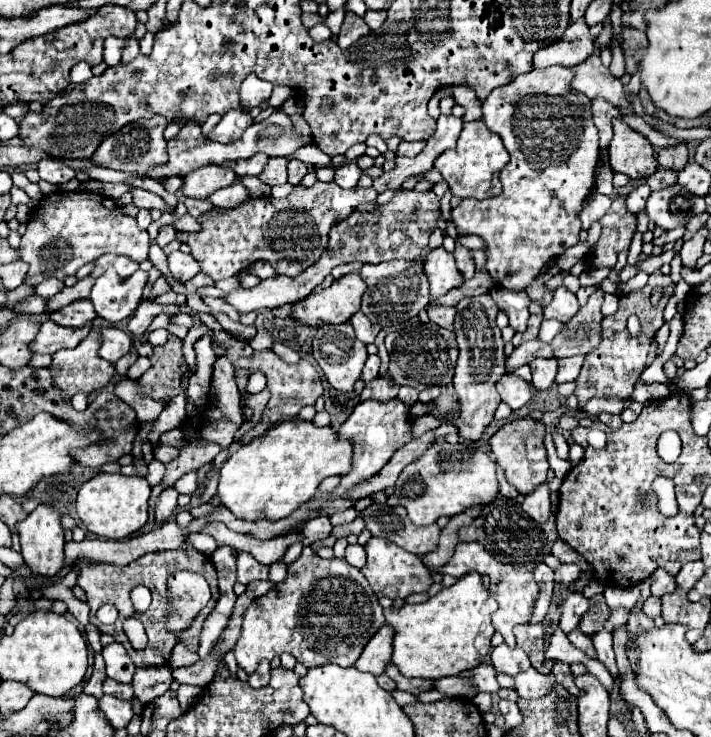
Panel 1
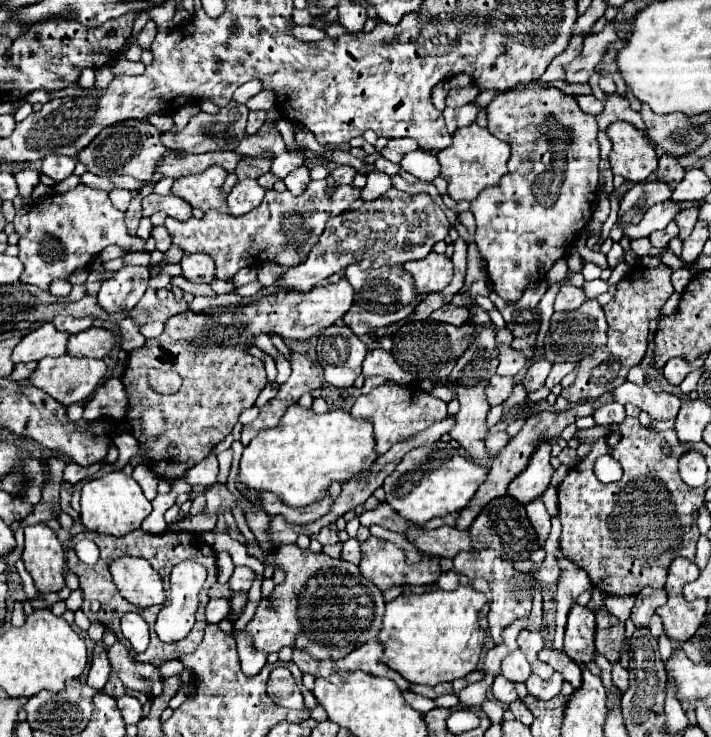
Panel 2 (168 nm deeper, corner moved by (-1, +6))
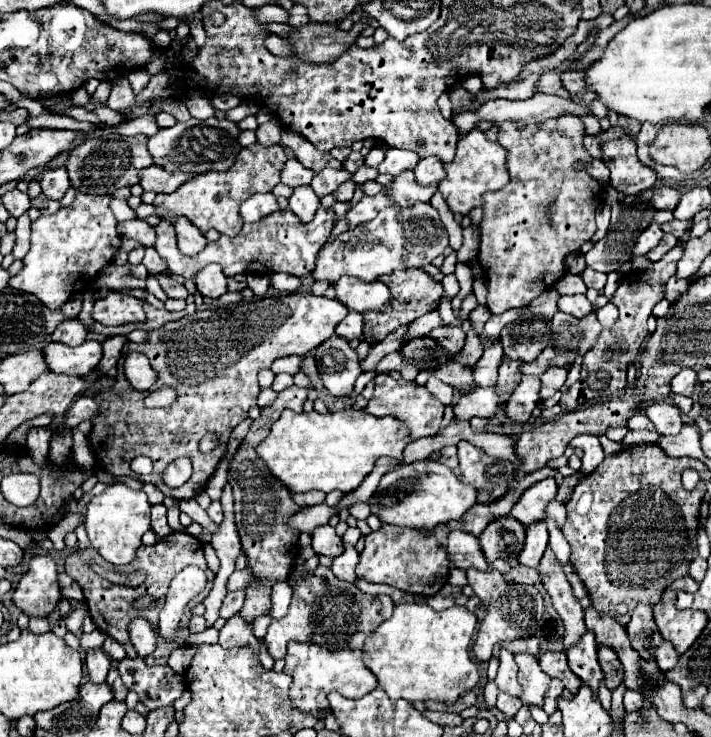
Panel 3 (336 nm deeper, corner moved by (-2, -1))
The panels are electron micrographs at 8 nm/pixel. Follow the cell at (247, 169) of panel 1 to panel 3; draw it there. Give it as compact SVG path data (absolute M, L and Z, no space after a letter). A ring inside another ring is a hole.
M149 166L149 168L143 168L139 178L141 178L139 184L141 184L143 190L169 194L169 192L175 192L183 182L193 178L193 174L183 174L183 172L169 174L163 168L159 168L159 166Z

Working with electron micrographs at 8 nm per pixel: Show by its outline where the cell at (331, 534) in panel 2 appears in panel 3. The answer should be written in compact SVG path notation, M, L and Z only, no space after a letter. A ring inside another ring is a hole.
M325 524L323 528L315 528L313 532L313 550L323 556L339 556L343 554L343 540L335 534L335 530Z

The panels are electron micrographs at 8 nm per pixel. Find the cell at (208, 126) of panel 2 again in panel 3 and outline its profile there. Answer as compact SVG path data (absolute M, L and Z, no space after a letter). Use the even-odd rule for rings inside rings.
M191 118L189 122L175 124L171 128L161 128L155 136L147 140L147 150L153 156L153 164L167 168L169 170L181 170L181 172L195 172L195 174L205 174L205 172L225 172L233 166L241 146L237 144L239 128L231 120L197 120Z

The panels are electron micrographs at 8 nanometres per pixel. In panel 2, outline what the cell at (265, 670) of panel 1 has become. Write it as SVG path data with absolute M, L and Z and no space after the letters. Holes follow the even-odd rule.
M242 631L242 633L236 633L236 643L238 643L238 657L240 657L240 665L242 665L242 671L244 675L252 677L252 675L258 675L260 669L266 665L266 653L262 651L256 651L252 649L252 645L248 643L248 635Z

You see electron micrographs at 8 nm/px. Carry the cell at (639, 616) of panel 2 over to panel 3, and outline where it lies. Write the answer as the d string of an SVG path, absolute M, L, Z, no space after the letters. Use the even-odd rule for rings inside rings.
M639 604L631 616L631 622L625 626L625 630L631 640L631 648L639 654L639 658L651 656L651 660L655 660L655 648L663 640L653 620L653 606Z

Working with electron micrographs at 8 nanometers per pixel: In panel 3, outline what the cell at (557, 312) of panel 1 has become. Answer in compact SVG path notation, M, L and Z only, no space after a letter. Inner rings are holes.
M577 294L577 296L561 296L559 298L559 310L565 314L571 314L575 318L583 318L589 312L593 312L593 306L585 294Z

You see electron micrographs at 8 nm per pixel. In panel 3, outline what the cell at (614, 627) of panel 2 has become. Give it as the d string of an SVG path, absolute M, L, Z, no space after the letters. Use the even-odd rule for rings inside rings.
M599 646L599 664L605 674L605 686L613 692L623 682L623 668L615 652L607 646Z

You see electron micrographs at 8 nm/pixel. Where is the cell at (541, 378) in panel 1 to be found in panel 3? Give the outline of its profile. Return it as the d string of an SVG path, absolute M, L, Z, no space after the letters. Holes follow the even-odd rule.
M523 376L505 404L507 418L511 418L513 422L527 422L539 402L539 386L541 382L537 376Z

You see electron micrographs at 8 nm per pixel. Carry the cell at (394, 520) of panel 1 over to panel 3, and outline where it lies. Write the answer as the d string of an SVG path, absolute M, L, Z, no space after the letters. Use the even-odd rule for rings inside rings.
M453 530L449 534L447 548L449 548L449 560L457 568L463 568L463 570L475 568L479 572L489 570L489 564L483 556L483 550L481 550L481 544L479 544L477 536L461 532L461 530Z

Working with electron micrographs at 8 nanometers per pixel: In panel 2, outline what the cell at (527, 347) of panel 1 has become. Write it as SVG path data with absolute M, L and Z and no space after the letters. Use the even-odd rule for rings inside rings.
M500 345L500 365L496 369L498 375L516 375L526 365L526 355L510 345Z

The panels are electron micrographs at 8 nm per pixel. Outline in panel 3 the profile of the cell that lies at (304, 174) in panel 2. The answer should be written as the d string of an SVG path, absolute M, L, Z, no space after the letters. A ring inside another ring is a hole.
M311 186L295 188L293 196L289 198L289 210L305 224L311 222L319 208L319 196L313 192Z

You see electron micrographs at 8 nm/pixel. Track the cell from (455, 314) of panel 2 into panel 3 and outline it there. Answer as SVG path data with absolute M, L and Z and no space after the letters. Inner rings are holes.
M437 326L435 330L431 330L431 338L439 340L439 344L447 348L447 352L461 352L465 344L465 332L461 330L461 326Z

